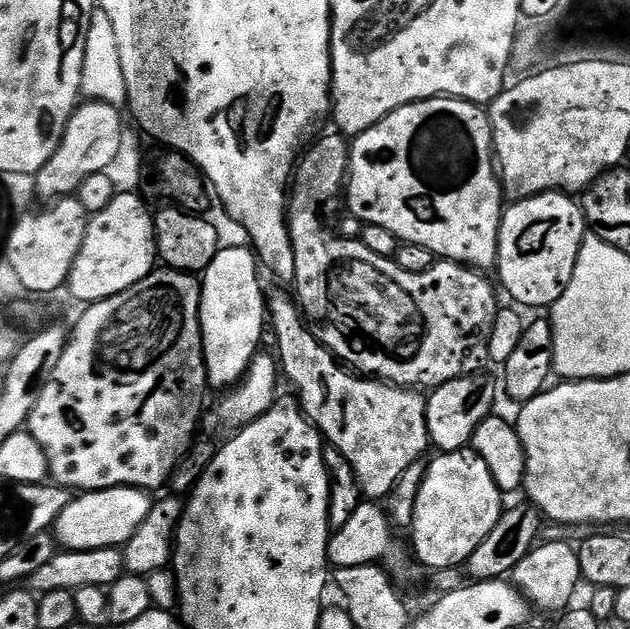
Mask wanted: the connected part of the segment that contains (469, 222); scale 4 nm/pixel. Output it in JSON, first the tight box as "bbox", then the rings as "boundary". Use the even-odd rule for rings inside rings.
{"bbox":[343,98,503,272],"boundary":[[[425,98],[391,112],[352,139],[349,177],[343,195],[348,213],[365,226],[387,228],[402,243],[423,244],[441,260],[489,272],[497,264],[503,187],[495,165],[493,129],[482,107],[462,98]]]}

